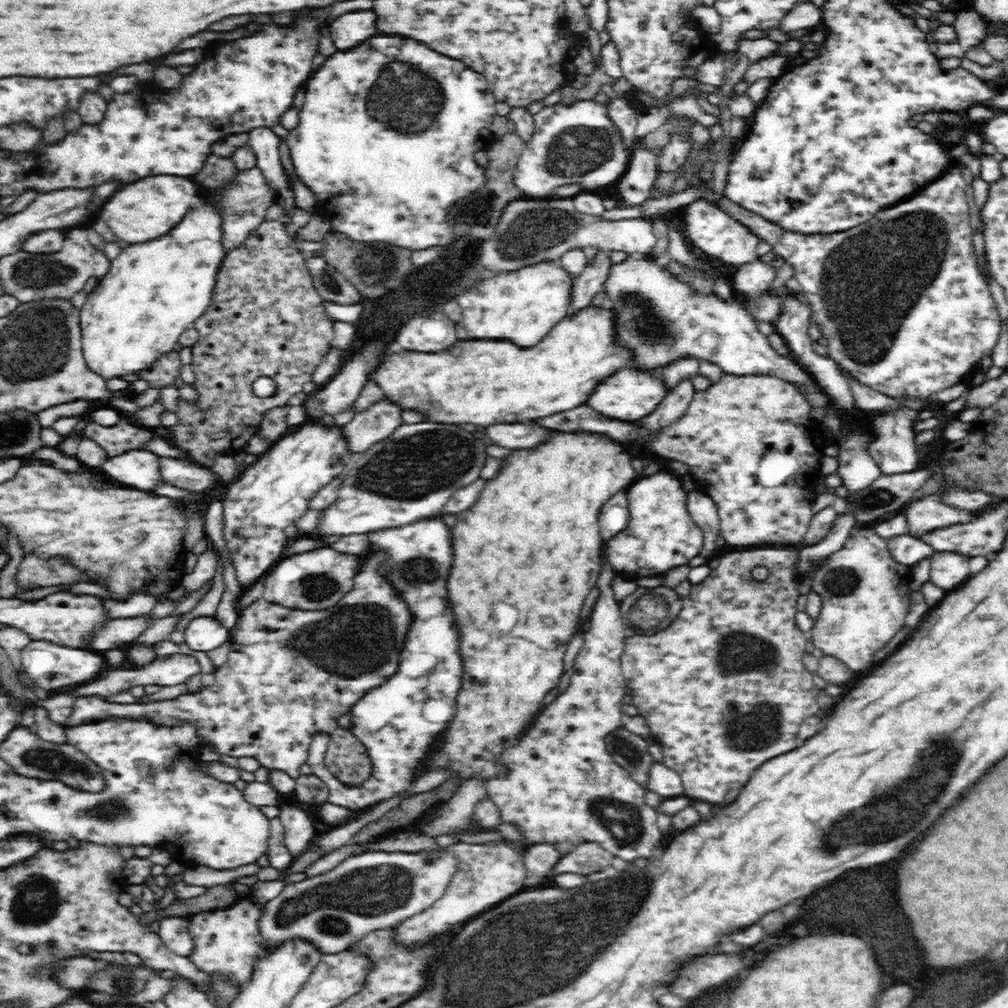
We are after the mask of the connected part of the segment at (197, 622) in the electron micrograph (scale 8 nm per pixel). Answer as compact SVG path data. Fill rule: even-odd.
M213 617L194 618L186 626L185 643L193 651L207 653L229 640L229 631Z

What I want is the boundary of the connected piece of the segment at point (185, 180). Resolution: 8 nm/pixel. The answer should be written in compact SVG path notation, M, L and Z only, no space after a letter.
M164 175L142 178L110 196L100 210L100 218L120 240L126 240L130 244L150 242L168 234L184 220L184 216L192 208L192 200L198 194L196 188L202 190L198 184L192 182L192 178L188 177L172 178Z

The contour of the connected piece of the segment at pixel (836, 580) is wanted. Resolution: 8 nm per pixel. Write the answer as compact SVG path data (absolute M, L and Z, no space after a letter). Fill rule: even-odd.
M860 527L860 532L854 536L850 536L844 543L844 546L833 554L832 560L826 564L824 568L821 568L817 573L813 574L811 590L818 592L822 603L822 608L819 611L818 618L816 618L813 627L808 632L808 637L812 641L814 649L820 650L820 652L824 654L824 657L834 657L834 659L844 663L849 671L860 672L860 670L868 670L868 668L876 662L876 654L878 654L880 650L884 650L884 648L888 646L888 642L898 634L898 630L906 624L906 616L908 616L908 612L910 612L910 608L912 608L912 590L910 590L910 580L912 579L912 576L914 576L914 572L912 571L913 567L913 565L903 565L896 562L896 560L890 556L890 553L888 553L886 539L876 535L873 527Z

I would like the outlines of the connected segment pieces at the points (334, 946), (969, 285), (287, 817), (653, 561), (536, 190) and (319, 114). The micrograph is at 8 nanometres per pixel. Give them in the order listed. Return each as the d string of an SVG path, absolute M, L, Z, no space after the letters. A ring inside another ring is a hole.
M436 844L436 848L420 852L366 851L350 855L350 858L346 858L332 872L297 883L288 883L280 894L269 899L260 910L260 918L256 920L260 942L254 962L271 955L273 950L283 947L283 944L290 941L306 941L323 955L331 955L351 949L369 934L395 929L402 922L422 913L439 901L446 894L448 885L460 866L462 863L457 852L453 852L448 846Z
M954 168L910 198L880 210L870 222L836 234L796 234L764 222L757 214L744 212L726 198L721 200L726 213L766 240L772 252L792 266L792 280L814 312L811 316L818 324L821 341L826 344L827 357L846 370L854 382L882 396L936 402L939 392L953 386L972 387L973 378L982 370L982 358L992 356L1002 334L1002 318L990 292L988 276L982 273L976 255L963 170ZM912 262L940 262L940 266L918 266Z
M282 806L279 810L278 817L282 821L285 830L288 852L292 854L292 858L302 856L310 848L310 842L314 840L314 834L316 834L314 822L300 808Z
M664 468L644 482L636 482L628 488L630 500L630 522L626 530L618 532L612 540L608 540L608 556L614 570L627 581L636 581L646 576L654 576L666 572L676 566L688 564L694 556L698 556L704 544L704 531L696 524L687 507L687 491L682 479Z
M590 100L545 106L533 115L534 130L516 161L515 185L533 199L555 198L560 187L583 184L592 191L617 183L627 172L630 153L624 151L617 130L608 119L606 106Z
M398 36L368 38L366 42L362 42L356 48L332 54L316 72L313 70L304 82L306 94L303 106L299 109L299 122L296 127L287 130L290 160L292 160L294 174L298 176L298 180L314 192L317 200L314 210L328 220L332 232L340 232L353 242L362 244L384 242L411 252L440 247L447 248L452 240L459 237L449 219L451 208L457 202L469 199L470 196L483 189L490 182L488 170L481 168L480 164L476 162L474 154L480 150L488 150L497 141L491 132L491 126L494 116L496 116L496 102L498 100L489 89L489 82L485 76L478 74L472 68L468 68L464 62L458 62L458 60L452 60L444 54L438 54L438 52L434 52L434 50L426 48L424 44L414 42L410 38L408 40L396 40L396 38ZM378 76L380 76L380 88L372 88L374 82L378 80Z

